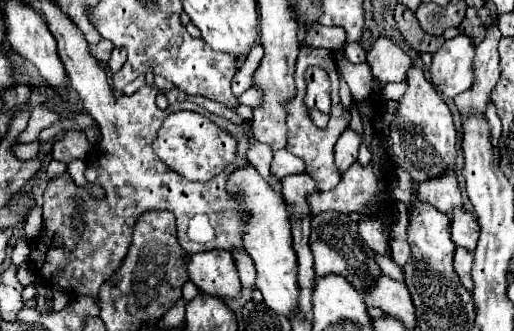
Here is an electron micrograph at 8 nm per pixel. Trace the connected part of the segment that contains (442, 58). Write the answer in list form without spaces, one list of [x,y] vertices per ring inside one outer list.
[[[456,36],[452,40],[446,40],[444,46],[434,52],[432,64],[430,64],[430,78],[436,90],[446,98],[456,98],[460,92],[468,90],[474,84],[474,46],[468,36]]]

